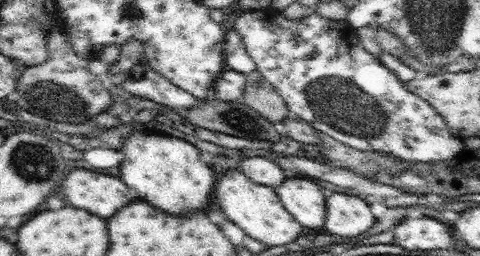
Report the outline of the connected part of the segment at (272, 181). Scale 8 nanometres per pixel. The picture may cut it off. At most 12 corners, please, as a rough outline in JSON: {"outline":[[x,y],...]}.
{"outline":[[269,157],[243,160],[239,170],[253,182],[277,187],[286,179]]}

